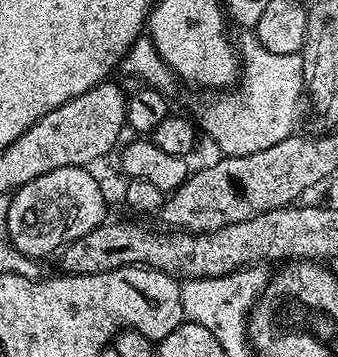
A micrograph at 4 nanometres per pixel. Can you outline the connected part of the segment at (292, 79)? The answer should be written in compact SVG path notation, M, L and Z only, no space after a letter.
M252 29L241 30L239 34L238 54L242 60L242 78L238 83L240 92L237 95L222 95L226 93L196 95L192 99L193 113L191 112L191 114L194 116L199 130L201 132L204 130L216 142L216 147L220 150L219 154L224 157L258 153L264 147L269 147L286 137L297 134L299 127L296 126L303 121L304 111L306 115L306 84L300 54L270 53L270 49L261 45L259 34Z

